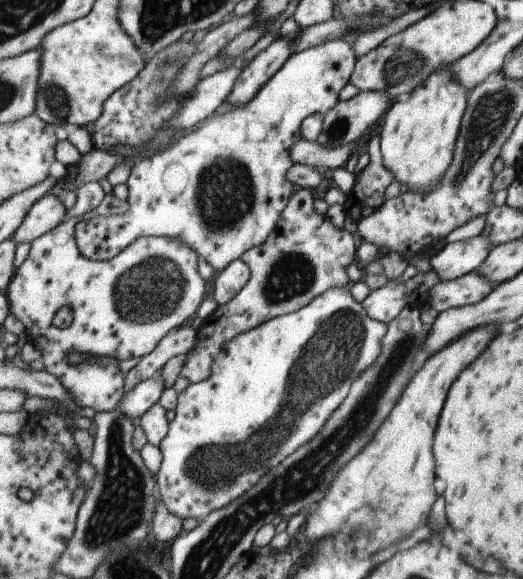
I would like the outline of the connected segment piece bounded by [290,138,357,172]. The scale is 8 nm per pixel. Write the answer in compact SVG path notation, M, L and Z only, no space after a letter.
M301 138L290 150L290 156L294 160L294 164L327 168L331 172L334 168L345 166L349 160L349 154L354 151L355 146L357 146L356 141L338 149L326 149L321 147L318 142Z

